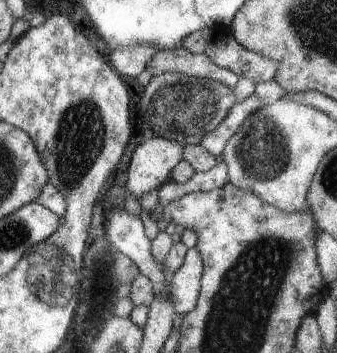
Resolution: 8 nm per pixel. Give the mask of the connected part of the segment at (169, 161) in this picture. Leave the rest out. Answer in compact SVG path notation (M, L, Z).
M151 137L139 144L131 156L127 191L140 201L142 194L159 189L170 178L173 167L184 159L185 144L163 137Z

